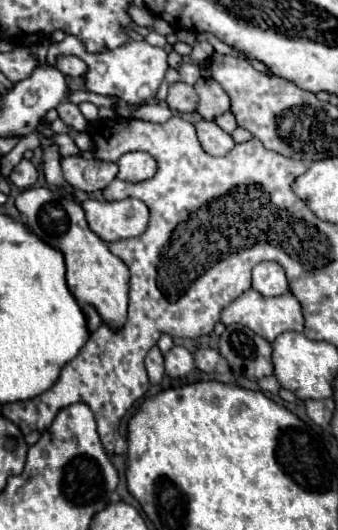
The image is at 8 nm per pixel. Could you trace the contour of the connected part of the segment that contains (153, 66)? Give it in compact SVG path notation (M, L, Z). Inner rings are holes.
M67 35L61 43L51 43L51 47L47 51L47 59L45 59L47 65L55 65L57 57L61 57L61 55L77 55L89 65L89 73L85 75L89 91L101 93L101 95L115 95L129 105L149 103L155 97L157 87L161 85L161 81L165 77L165 71L169 69L167 51L161 47L153 47L147 41L129 41L113 51L103 51L103 53L93 55L93 53L85 51L83 43L77 37Z

